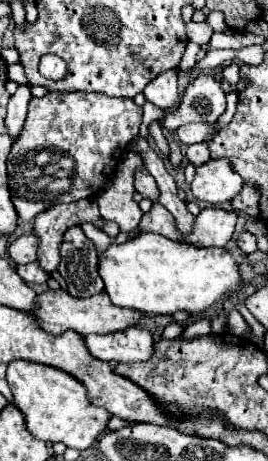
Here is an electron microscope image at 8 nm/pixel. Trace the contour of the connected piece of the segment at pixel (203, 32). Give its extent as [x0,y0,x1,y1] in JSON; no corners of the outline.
[186,21,214,45]

